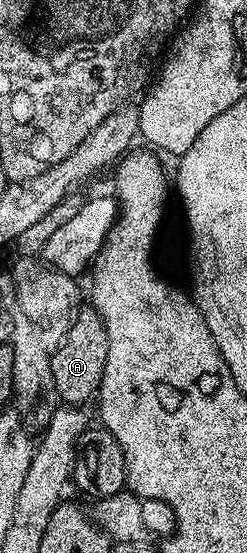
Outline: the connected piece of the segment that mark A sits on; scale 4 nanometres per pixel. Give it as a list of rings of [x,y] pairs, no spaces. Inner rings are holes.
[[[86,308],[86,310],[78,309],[76,311],[74,320],[72,325],[69,326],[69,332],[65,336],[64,339],[59,343],[59,345],[52,351],[52,358],[50,360],[51,372],[54,374],[54,388],[56,397],[61,397],[60,400],[64,405],[67,406],[74,406],[74,407],[84,407],[87,402],[91,401],[93,398],[96,399],[98,397],[100,388],[101,388],[101,381],[103,380],[103,368],[107,364],[107,348],[109,347],[109,337],[107,336],[107,328],[103,324],[103,320],[100,316],[98,316],[97,311],[92,308]]]

